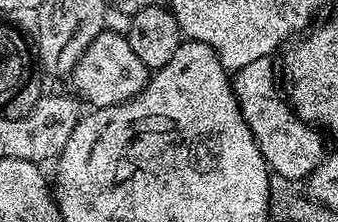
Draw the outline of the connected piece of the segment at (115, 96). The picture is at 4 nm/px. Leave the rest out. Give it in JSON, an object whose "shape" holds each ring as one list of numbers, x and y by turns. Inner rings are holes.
{"shape":[[103,31,92,39,84,55,76,63,76,67,68,75,78,89,86,89,86,97,91,106,103,109,124,103,135,97,144,88,148,80,148,70,144,63,140,63,136,51,128,43,128,39,120,33]]}

